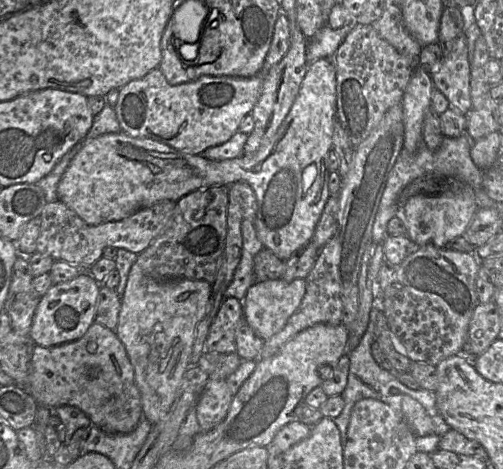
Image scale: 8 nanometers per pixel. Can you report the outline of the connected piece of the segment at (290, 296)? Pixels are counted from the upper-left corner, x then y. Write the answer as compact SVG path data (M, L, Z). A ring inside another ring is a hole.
M283 279L254 283L243 299L243 316L247 324L264 341L278 333L299 307L306 292L305 279L286 282Z

